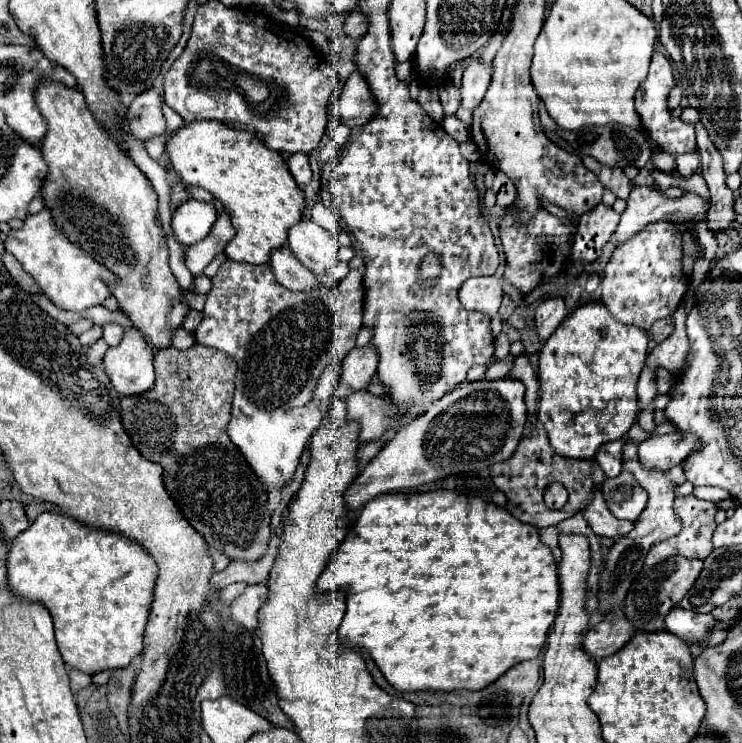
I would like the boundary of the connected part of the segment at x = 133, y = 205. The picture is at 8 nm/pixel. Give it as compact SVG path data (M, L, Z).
M42 81L36 91L36 105L48 123L48 133L40 147L44 161L48 163L48 175L40 193L44 195L46 207L52 211L58 229L62 229L72 243L80 245L88 255L106 265L120 279L112 287L112 297L116 297L120 311L132 321L132 327L142 331L140 335L146 343L154 349L170 347L172 335L182 327L190 307L168 265L166 235L158 219L158 197L148 177L94 119L80 91L68 89L62 83Z

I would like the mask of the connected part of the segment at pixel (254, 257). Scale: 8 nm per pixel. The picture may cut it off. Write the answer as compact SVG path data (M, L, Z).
M194 121L170 135L166 153L170 165L186 185L194 185L210 191L232 213L232 225L238 233L224 249L224 253L230 259L246 261L246 263L268 263L272 251L286 245L290 227L302 221L306 209L304 191L294 181L292 173L286 171L286 161L282 159L282 155L268 149L264 143L260 143L260 139L254 133L226 127L224 123L218 121Z

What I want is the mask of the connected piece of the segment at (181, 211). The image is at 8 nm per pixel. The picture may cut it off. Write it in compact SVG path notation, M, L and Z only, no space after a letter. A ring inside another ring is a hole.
M190 199L182 203L172 215L172 229L182 245L194 245L204 239L216 221L216 209L212 203Z

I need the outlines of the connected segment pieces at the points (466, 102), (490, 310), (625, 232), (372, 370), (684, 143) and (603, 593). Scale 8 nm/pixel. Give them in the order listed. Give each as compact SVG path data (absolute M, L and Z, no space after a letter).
M472 59L466 65L464 77L462 77L462 87L460 87L462 107L476 109L484 99L490 79L492 79L492 63L482 63L478 59Z
M470 277L460 289L462 305L466 309L486 311L486 315L494 315L500 309L502 297L504 289L498 277Z
M634 187L630 197L628 197L628 207L622 213L622 219L618 223L616 233L612 235L610 243L616 247L618 243L624 243L626 239L630 239L632 235L636 235L636 231L640 231L644 225L648 223L656 223L656 221L674 221L674 223L686 223L696 215L706 215L710 209L710 201L708 197L702 197L698 193L684 193L678 199L672 199L668 195L664 195L658 189L650 189L650 187Z
M368 343L364 347L354 347L344 363L342 363L342 375L340 381L350 385L352 389L366 389L370 379L376 375L378 369L378 353L376 349Z
M662 53L652 55L648 77L642 81L642 85L636 91L636 113L640 115L640 121L648 135L658 143L658 149L670 155L684 155L696 151L696 137L694 137L694 125L684 123L682 119L672 119L668 111L668 93L676 85L672 75L672 65Z
M626 439L626 445L624 445L624 469L634 473L638 483L642 483L642 487L648 491L648 505L642 511L640 519L636 521L634 529L626 537L618 539L608 553L608 561L606 561L606 567L602 571L602 579L600 579L598 599L602 603L602 611L606 611L606 607L610 607L610 613L614 613L620 607L620 603L624 601L630 583L634 581L636 573L644 565L644 557L646 557L646 551L650 549L650 545L654 541L660 541L660 539L670 539L670 537L678 535L678 529L682 529L680 519L672 511L672 501L674 501L674 489L686 481L684 469L680 465L672 467L668 471L644 469L640 465L640 459L638 459L638 443L634 443L632 439Z

